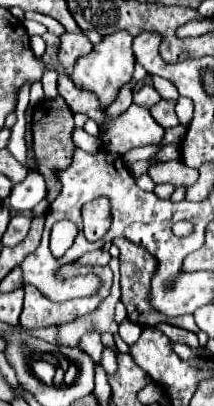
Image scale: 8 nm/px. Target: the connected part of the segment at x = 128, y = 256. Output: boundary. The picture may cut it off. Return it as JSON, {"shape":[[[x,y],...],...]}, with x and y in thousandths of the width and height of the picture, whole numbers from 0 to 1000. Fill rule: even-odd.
{"shape":[[[542,584],[523,594],[551,613],[561,613],[561,672],[570,672],[570,732],[561,741],[579,746],[589,766],[598,766],[598,786],[617,796],[645,796],[645,800],[738,800],[738,796],[794,796],[794,800],[822,800],[841,810],[869,810],[869,815],[925,815],[925,800],[907,788],[897,773],[869,773],[841,781],[748,781],[748,771],[710,771],[710,761],[692,761],[692,722],[701,722],[701,687],[720,677],[720,663],[729,663],[729,638],[682,618],[664,613],[654,603],[579,589],[579,584]]]}

